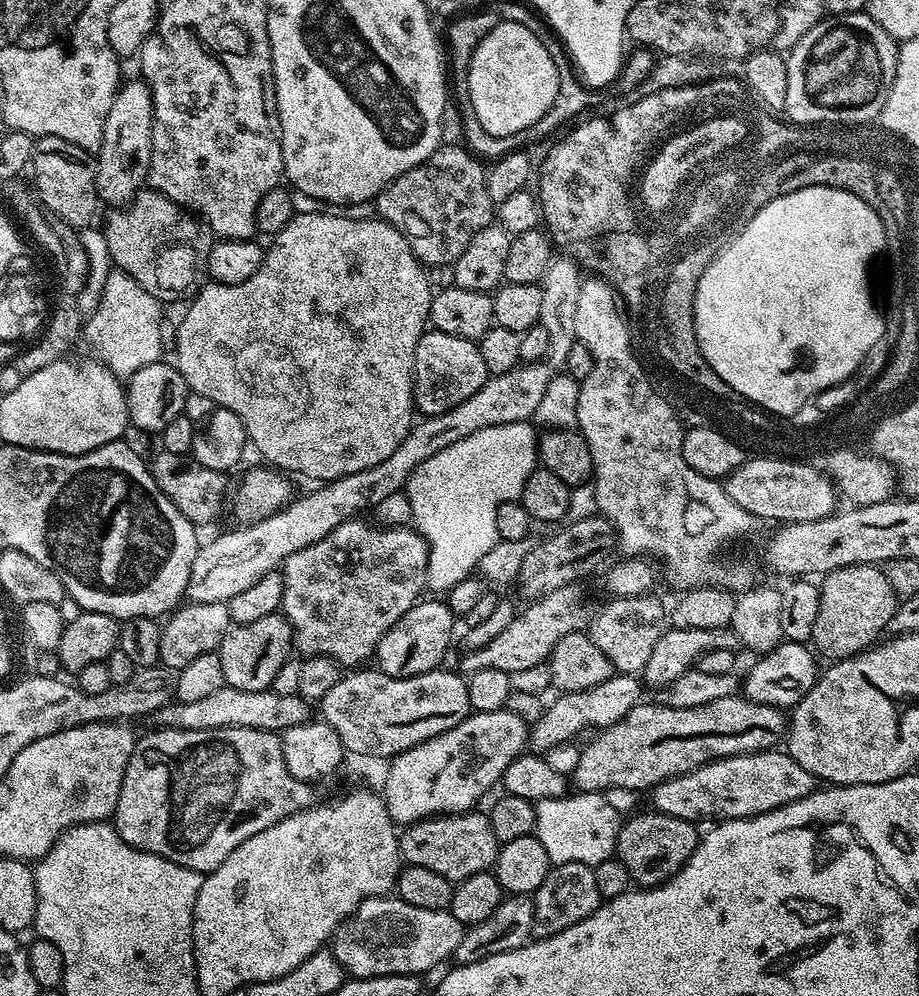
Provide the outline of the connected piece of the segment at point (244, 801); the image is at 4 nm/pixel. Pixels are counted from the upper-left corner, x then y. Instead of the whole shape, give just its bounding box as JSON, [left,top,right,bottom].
[114,727,318,874]

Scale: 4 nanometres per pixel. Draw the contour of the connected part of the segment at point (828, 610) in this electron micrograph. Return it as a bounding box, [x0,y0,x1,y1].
[811,564,898,661]

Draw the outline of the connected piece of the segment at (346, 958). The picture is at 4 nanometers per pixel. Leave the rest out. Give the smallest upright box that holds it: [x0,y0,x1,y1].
[330,896,466,980]

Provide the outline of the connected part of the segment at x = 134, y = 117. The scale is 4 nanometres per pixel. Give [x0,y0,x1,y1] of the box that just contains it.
[95,79,152,206]

